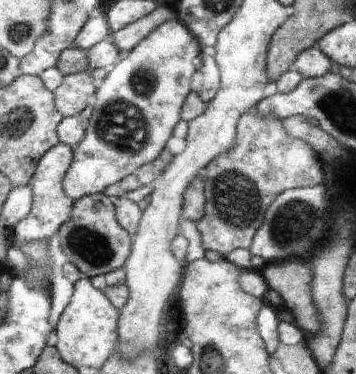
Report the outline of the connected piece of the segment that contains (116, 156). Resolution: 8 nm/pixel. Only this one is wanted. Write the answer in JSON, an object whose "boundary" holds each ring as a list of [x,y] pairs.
{"boundary":[[[179,19],[166,20],[140,40],[126,58],[119,60],[101,80],[92,101],[92,115],[84,138],[73,151],[73,163],[66,172],[67,189],[75,197],[102,193],[106,187],[131,175],[143,164],[154,162],[180,122],[181,108],[191,93],[190,78],[198,69],[195,60],[202,54],[198,40]]]}

